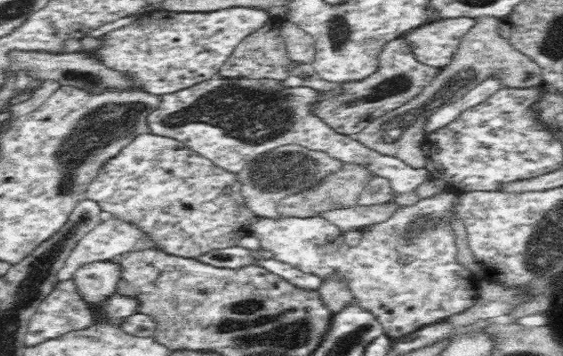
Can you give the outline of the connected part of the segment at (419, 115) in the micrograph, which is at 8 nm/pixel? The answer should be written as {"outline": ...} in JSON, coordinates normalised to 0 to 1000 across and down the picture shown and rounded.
{"outline":[[[842,48],[845,70],[817,110],[813,149],[803,166],[799,183],[785,188],[785,205],[728,289],[686,317],[675,334],[664,334],[650,362],[643,362],[632,385],[632,396],[647,402],[654,419],[664,419],[686,441],[714,447],[732,475],[753,475],[757,441],[750,430],[750,402],[757,390],[757,346],[778,306],[796,301],[821,278],[835,250],[842,250],[849,233],[856,233],[863,216],[881,216],[895,244],[906,250],[938,250],[970,239],[963,188],[927,143],[913,138],[895,98],[885,93],[892,76],[892,53],[881,48]]]}

